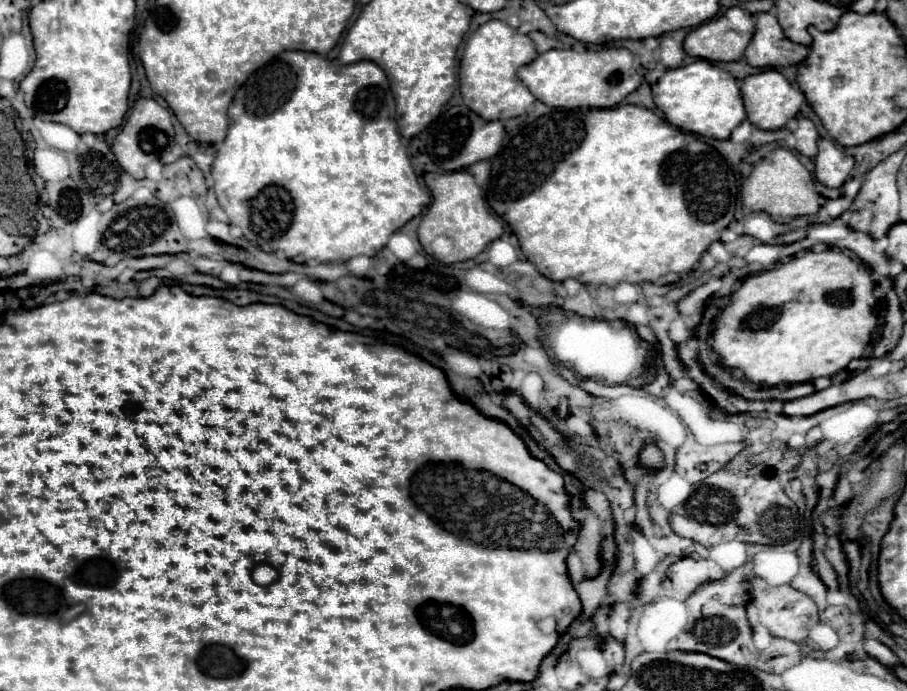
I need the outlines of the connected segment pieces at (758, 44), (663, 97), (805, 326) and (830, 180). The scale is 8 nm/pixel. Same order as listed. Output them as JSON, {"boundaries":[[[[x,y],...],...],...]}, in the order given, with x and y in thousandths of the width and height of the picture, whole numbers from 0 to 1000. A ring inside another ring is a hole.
{"boundaries":[[[[850,17],[835,20],[832,52],[821,72],[821,87],[832,98],[865,98],[883,93],[892,81],[892,69],[872,61]]],[[[779,87],[735,101],[720,124],[720,145],[724,156],[731,159],[738,179],[777,200],[802,203],[806,191],[824,172],[813,116],[802,101]]],[[[921,359],[910,365],[890,362],[852,391],[819,405],[817,417],[808,425],[806,443],[802,443],[788,466],[786,504],[799,530],[819,535],[824,550],[835,556],[857,559],[896,553],[905,544],[918,547],[925,535],[932,535],[938,521],[951,518],[956,498],[965,486],[969,460],[963,423],[965,411],[951,379],[943,379]]],[[[903,203],[903,223],[899,226],[899,258],[914,269],[929,269],[940,246],[940,226],[927,220],[916,203]]]]}

